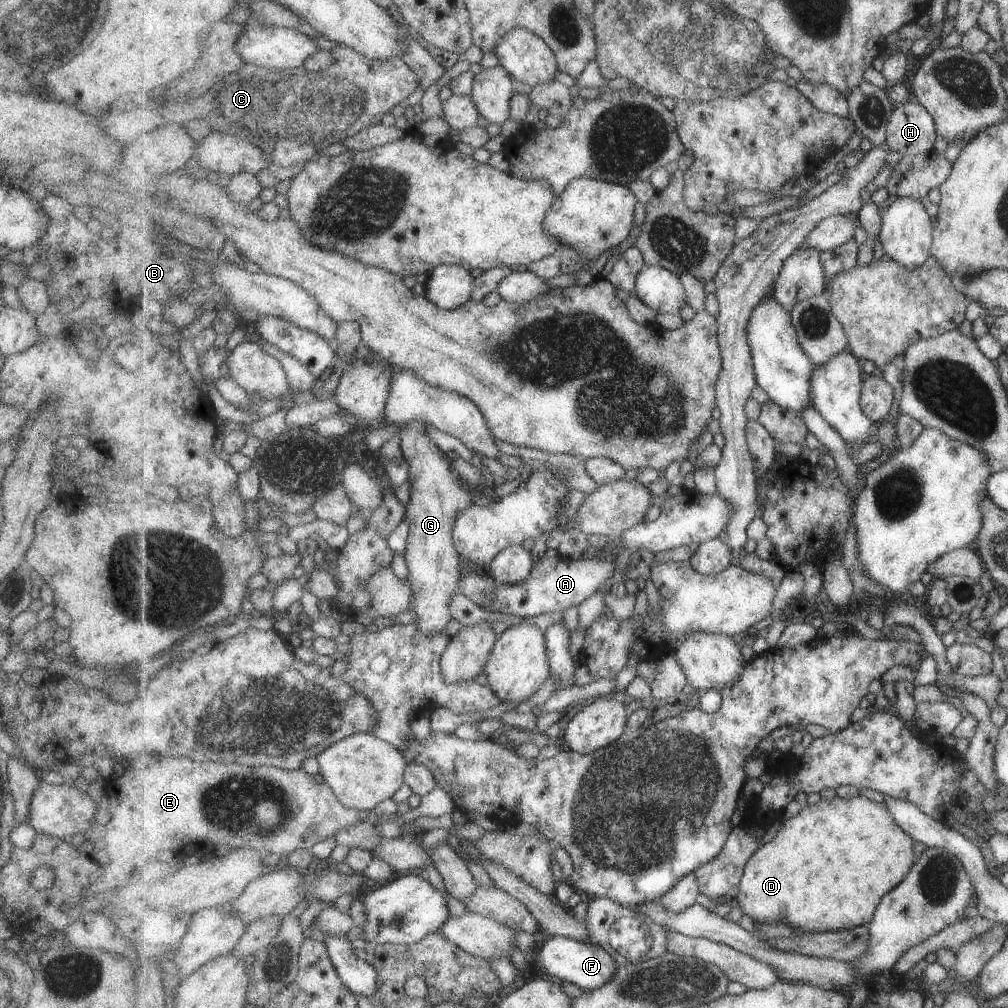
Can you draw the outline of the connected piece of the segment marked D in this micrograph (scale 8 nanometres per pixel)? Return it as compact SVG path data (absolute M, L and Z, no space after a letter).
M857 795L851 799L835 797L832 799L820 798L815 804L802 807L802 809L790 819L787 819L782 829L771 839L755 851L755 854L746 864L746 869L740 885L740 893L734 899L735 904L741 906L745 914L754 921L776 923L777 921L788 922L788 925L801 929L804 932L824 933L827 931L840 931L853 929L861 925L869 926L874 919L882 898L890 893L911 872L912 866L917 861L915 856L915 839L891 816L890 809L885 803L875 802Z

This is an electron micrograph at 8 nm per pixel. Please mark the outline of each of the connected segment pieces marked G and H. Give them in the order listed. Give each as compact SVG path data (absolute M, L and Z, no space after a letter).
M420 420L409 422L400 427L400 434L404 458L407 458L407 462L411 466L409 470L411 470L410 480L412 481L410 500L406 506L406 519L410 522L410 531L406 542L405 558L409 571L408 579L413 588L413 602L411 602L409 612L416 615L413 624L417 626L419 632L423 632L425 636L435 636L435 634L446 630L453 620L451 600L459 592L459 582L462 582L464 576L462 558L459 555L457 544L454 542L453 526L455 526L459 512L473 505L473 498L471 498L468 488L457 482L458 473L452 468L452 460L449 460L446 453L437 448L429 438L427 425Z
M920 101L896 104L888 118L888 138L892 150L903 156L918 155L932 149L937 142L934 116Z

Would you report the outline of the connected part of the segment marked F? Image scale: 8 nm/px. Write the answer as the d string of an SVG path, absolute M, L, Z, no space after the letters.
M557 935L543 942L542 946L533 950L532 959L535 965L562 981L571 982L579 986L583 991L594 991L607 984L620 967L613 956L603 948L587 941L578 941L563 935Z

